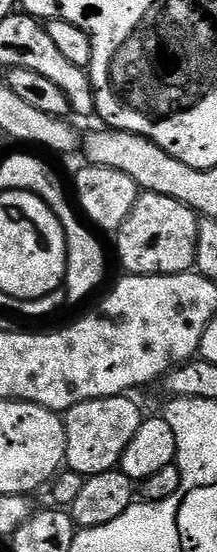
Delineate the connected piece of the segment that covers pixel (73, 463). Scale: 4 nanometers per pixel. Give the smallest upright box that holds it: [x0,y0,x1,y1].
[64,395,143,478]

